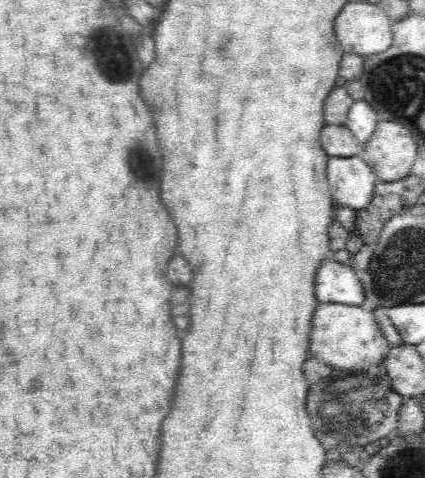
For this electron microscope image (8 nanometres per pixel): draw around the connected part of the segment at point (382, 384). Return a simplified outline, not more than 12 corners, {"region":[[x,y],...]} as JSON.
{"region":[[383,367],[309,387],[314,430],[348,446],[391,437],[403,397]]}

